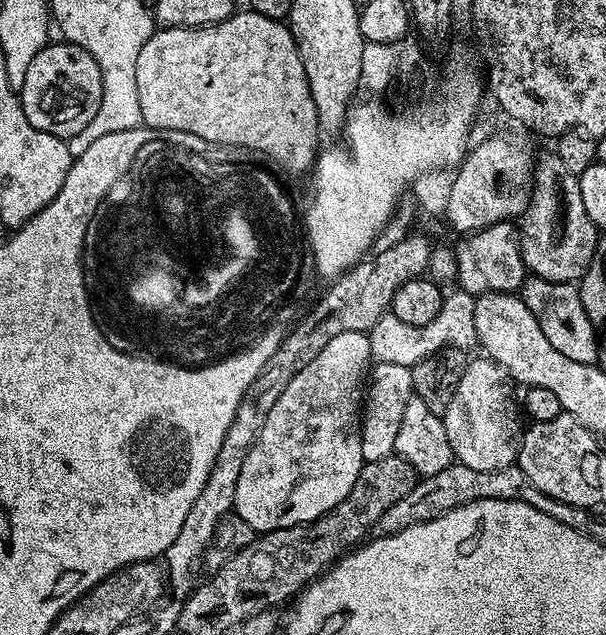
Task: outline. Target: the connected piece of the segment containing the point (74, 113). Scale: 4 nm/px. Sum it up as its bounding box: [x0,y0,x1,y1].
[19,44,103,139]

